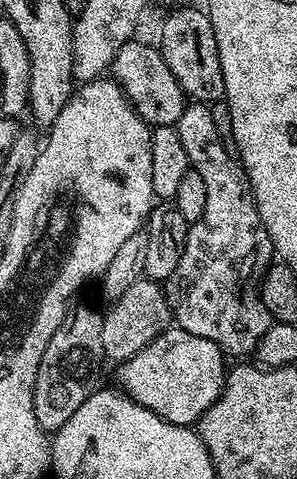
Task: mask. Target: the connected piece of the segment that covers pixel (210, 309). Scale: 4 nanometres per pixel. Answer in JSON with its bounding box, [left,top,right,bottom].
[165,101,273,355]

